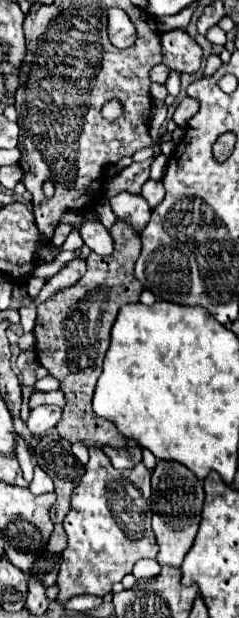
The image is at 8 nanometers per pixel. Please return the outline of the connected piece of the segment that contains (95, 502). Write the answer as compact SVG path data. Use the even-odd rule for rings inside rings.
M88 447L90 461L86 463L86 473L80 479L80 483L74 487L74 493L70 495L70 511L66 513L64 529L68 535L68 547L62 553L62 565L58 575L60 593L58 599L66 601L74 595L96 595L104 597L112 591L112 585L122 581L124 575L132 573L132 567L136 561L144 557L156 557L158 555L158 543L152 533L152 509L150 509L150 471L140 461L134 465L134 469L114 469L110 465L110 459L100 447Z

